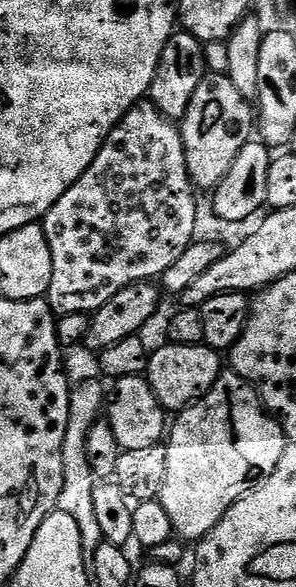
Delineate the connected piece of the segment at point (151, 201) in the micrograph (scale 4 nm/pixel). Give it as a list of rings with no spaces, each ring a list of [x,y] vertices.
[[[151,103],[135,105],[110,131],[94,163],[90,163],[87,171],[42,218],[46,243],[50,243],[50,259],[54,259],[54,275],[50,275],[46,294],[53,313],[91,315],[110,303],[122,287],[163,278],[170,263],[174,263],[174,259],[178,259],[197,236],[196,196],[198,193],[188,174],[179,128]]]

